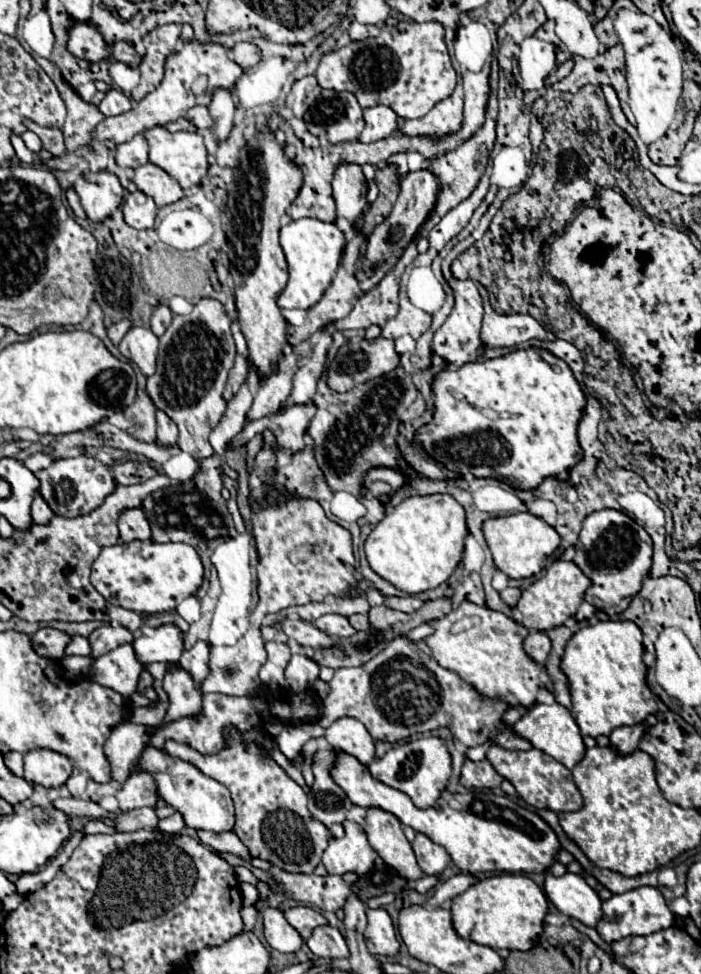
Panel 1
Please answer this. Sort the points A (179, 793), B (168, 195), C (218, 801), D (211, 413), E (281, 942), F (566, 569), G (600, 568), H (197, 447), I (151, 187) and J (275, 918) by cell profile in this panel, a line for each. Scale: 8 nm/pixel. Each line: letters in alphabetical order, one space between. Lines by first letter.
A C
B I
D H
E J
F
G

